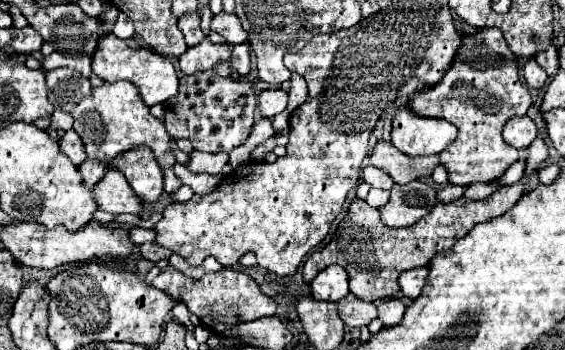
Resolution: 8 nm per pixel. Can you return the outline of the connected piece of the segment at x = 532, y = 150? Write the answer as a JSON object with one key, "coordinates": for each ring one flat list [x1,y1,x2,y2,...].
{"coordinates":[[538,136,526,148,526,152,528,152,526,172,524,172,522,180,518,180,516,184,502,186,500,190,496,190,494,194,490,194,484,200,468,200,462,196,450,204,438,202,438,206,434,206,424,218,420,218,414,226,408,226,408,228,384,226,380,222,378,210,368,206,366,200,356,198,350,204,348,214,340,222,334,238,322,250,314,252,306,260,306,264,302,268,304,278,312,280,326,266,340,264,350,276,350,292,354,296,368,300,368,302,376,302,376,300,382,300,386,296,396,296,400,292,398,290,400,272,428,266,428,262,434,258,434,254,438,254,442,250,450,250,456,244,456,240,464,238,474,228,474,224,486,222,494,216,508,212,520,200,520,196,526,192,530,176,536,174,540,170,540,164,546,162,546,158,548,158,548,146,544,142,544,136]]}

